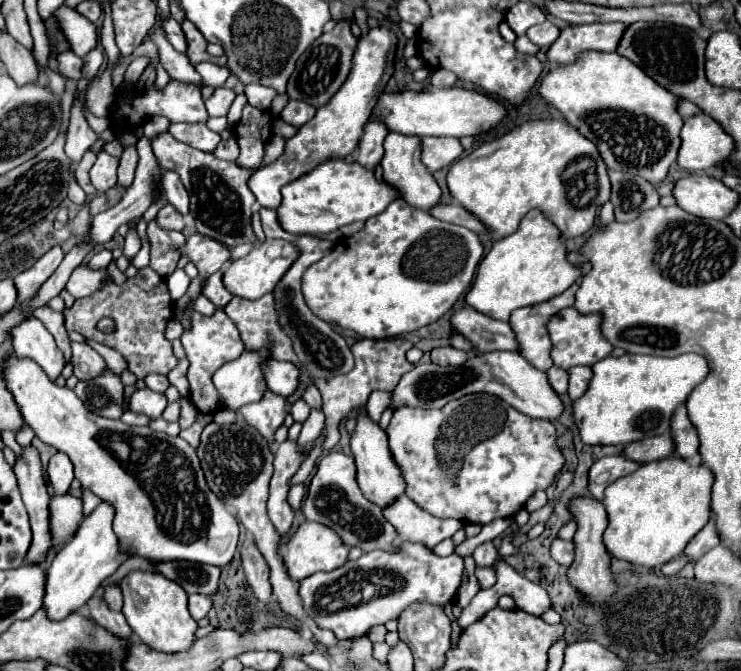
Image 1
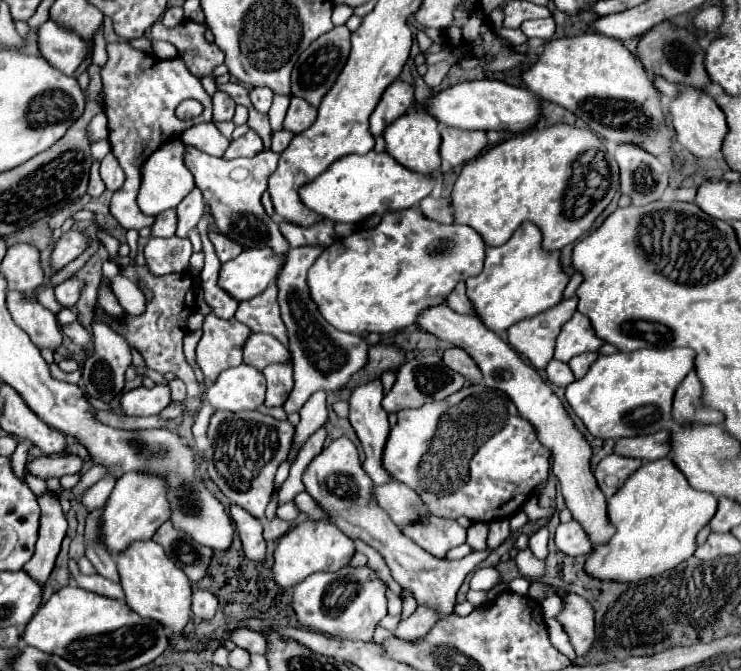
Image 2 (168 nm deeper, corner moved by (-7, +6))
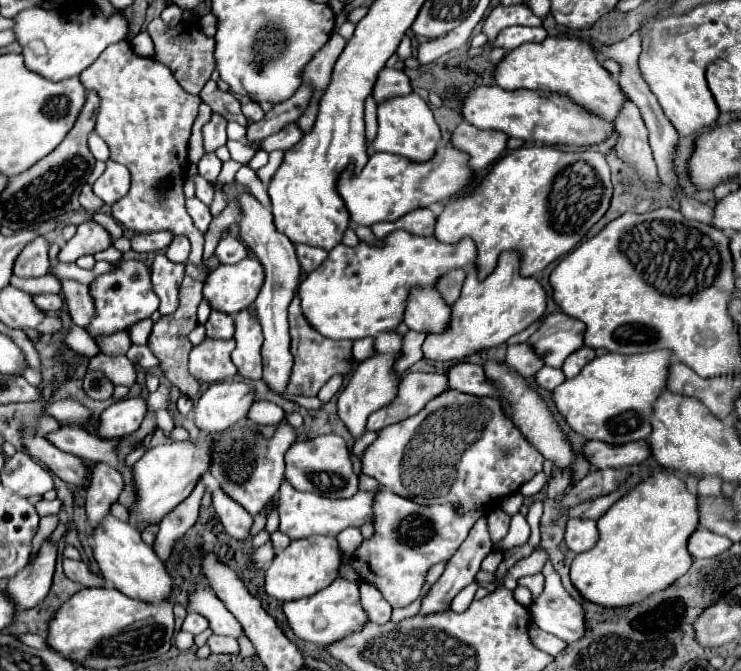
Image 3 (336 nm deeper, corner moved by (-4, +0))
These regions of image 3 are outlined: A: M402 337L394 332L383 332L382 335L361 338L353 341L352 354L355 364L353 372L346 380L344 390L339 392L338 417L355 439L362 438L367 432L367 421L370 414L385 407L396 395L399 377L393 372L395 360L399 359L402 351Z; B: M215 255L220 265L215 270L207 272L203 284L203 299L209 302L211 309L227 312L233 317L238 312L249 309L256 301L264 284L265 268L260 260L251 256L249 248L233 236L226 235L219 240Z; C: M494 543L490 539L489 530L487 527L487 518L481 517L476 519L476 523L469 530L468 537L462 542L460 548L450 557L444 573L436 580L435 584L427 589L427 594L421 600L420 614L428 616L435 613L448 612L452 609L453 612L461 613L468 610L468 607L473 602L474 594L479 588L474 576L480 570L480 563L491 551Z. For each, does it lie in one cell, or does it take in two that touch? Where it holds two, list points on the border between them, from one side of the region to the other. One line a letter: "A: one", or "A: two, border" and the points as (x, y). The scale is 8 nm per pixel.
A: two, border (375, 339), (373, 341), (374, 353), (356, 363)
B: two, border (250, 256), (246, 256), (236, 263), (220, 264)
C: two, border (474, 581), (468, 584), (450, 602), (451, 608)

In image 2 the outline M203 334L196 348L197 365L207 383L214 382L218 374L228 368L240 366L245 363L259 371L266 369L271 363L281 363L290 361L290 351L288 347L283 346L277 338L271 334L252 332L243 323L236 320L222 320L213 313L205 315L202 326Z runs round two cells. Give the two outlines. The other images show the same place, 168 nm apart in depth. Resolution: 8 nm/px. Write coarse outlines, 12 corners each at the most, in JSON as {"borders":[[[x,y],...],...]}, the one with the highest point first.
{"borders":[[[205,315],[196,360],[206,382],[243,363],[252,331]],[[252,332],[243,363],[259,371],[290,361],[290,351],[271,334]]]}

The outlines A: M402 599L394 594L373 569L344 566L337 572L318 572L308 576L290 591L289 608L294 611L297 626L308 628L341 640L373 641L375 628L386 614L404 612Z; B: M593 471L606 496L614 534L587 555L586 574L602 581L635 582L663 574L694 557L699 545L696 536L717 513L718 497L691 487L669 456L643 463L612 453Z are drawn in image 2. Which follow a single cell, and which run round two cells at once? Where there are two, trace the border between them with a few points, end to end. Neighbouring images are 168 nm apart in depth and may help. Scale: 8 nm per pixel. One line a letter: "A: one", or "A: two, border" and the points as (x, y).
A: two, border (386, 586), (386, 600), (387, 613)
B: two, border (644, 463), (625, 481), (607, 500)

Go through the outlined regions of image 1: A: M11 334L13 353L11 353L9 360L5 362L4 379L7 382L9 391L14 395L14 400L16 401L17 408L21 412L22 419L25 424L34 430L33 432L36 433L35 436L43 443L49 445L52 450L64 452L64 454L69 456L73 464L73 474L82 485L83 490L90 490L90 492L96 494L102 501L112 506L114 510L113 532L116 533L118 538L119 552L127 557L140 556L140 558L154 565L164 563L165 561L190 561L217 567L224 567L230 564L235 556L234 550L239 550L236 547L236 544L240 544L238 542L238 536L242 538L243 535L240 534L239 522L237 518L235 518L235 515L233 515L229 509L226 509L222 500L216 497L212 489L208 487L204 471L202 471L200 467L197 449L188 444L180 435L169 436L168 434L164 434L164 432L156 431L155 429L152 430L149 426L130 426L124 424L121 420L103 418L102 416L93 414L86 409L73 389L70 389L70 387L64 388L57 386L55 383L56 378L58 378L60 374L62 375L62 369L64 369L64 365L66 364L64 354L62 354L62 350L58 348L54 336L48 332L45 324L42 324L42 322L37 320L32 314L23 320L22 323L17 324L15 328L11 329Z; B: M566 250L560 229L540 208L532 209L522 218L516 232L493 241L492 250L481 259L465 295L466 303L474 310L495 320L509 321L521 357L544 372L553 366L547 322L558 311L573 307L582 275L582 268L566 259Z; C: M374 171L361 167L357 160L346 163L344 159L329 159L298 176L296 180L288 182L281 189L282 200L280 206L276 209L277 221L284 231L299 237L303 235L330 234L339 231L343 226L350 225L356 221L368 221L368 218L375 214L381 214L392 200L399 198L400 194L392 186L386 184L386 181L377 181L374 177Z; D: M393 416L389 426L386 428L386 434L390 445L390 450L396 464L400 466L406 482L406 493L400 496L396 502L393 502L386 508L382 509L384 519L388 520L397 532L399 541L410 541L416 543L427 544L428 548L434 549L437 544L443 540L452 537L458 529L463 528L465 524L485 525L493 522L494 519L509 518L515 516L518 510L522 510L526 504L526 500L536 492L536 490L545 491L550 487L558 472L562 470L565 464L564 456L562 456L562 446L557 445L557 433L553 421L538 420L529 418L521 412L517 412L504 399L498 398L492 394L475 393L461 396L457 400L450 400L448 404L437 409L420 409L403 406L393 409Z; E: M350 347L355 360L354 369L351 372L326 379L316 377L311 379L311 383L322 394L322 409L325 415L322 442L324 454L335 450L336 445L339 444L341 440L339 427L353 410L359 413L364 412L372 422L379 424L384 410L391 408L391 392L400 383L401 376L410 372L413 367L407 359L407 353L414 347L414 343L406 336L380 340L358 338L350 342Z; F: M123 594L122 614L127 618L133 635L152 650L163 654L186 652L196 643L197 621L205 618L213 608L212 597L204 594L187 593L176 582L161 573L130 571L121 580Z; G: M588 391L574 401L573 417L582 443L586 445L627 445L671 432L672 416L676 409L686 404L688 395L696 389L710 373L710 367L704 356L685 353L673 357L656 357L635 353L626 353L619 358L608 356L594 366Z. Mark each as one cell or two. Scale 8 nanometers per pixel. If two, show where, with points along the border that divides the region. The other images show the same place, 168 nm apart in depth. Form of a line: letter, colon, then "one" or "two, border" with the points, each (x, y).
A: two, border (12, 353), (19, 358), (31, 359), (54, 382)
B: two, border (577, 282), (571, 283), (560, 293), (542, 302), (518, 307), (510, 314), (509, 320)
C: one
D: two, border (404, 495), (407, 495), (417, 505), (436, 517), (454, 517), (463, 524)
E: two, border (390, 392), (382, 390), (373, 391), (368, 396), (364, 411)
F: two, border (189, 593), (187, 610), (197, 620)
G: one

